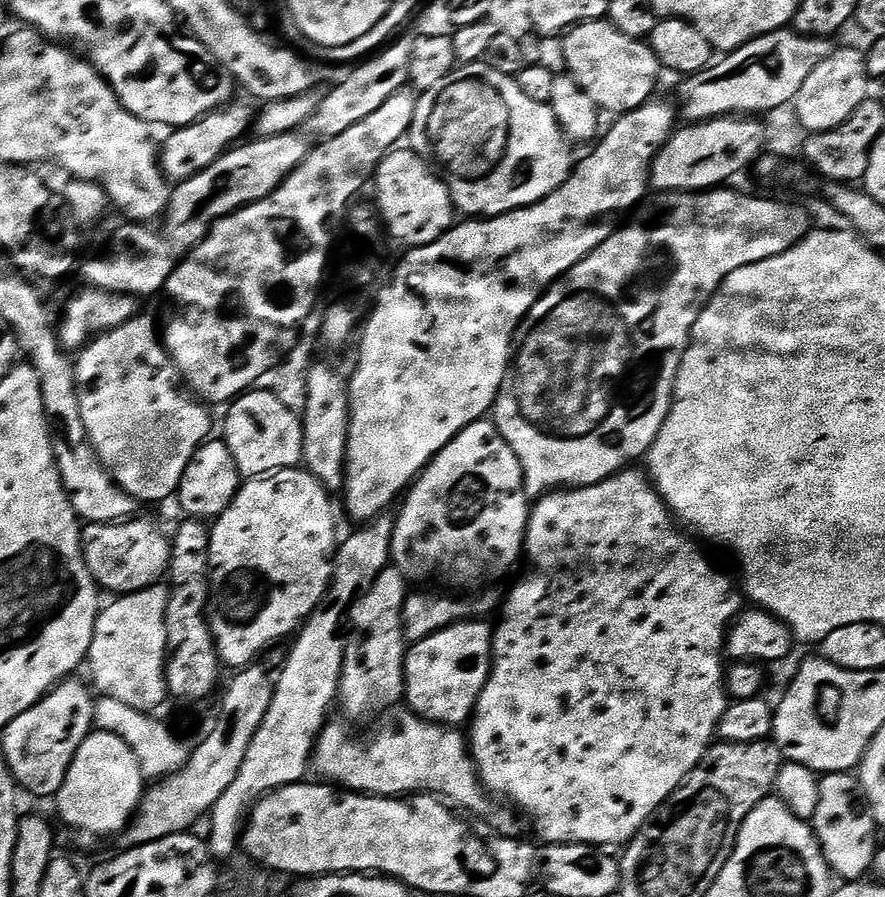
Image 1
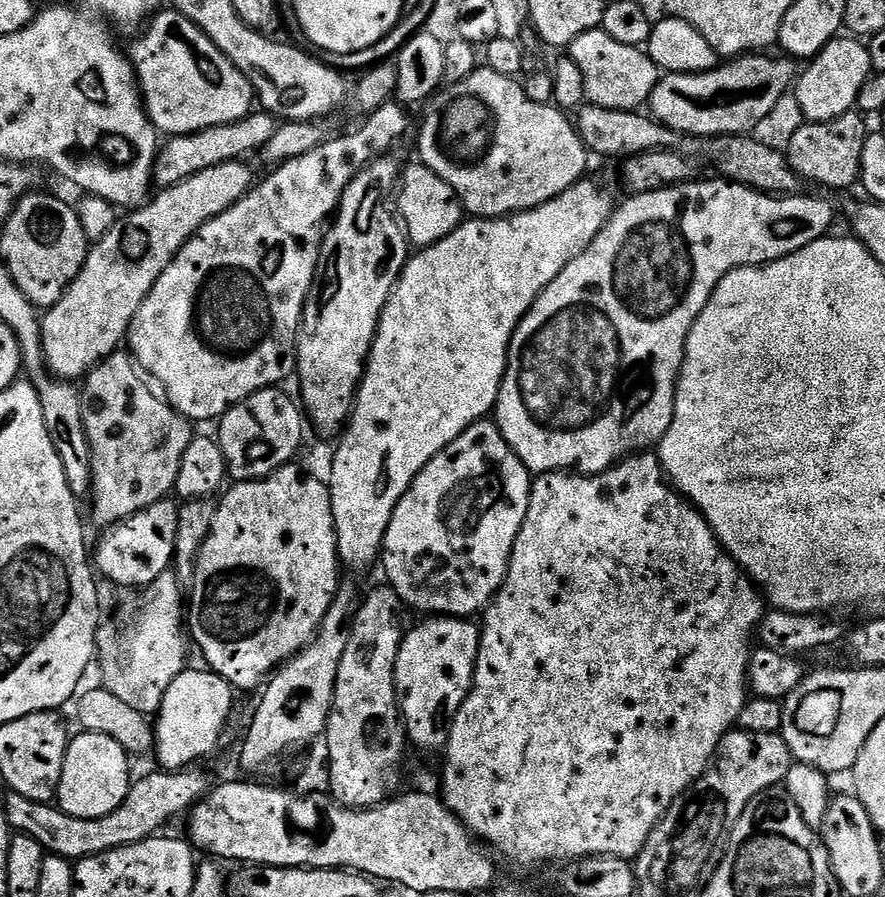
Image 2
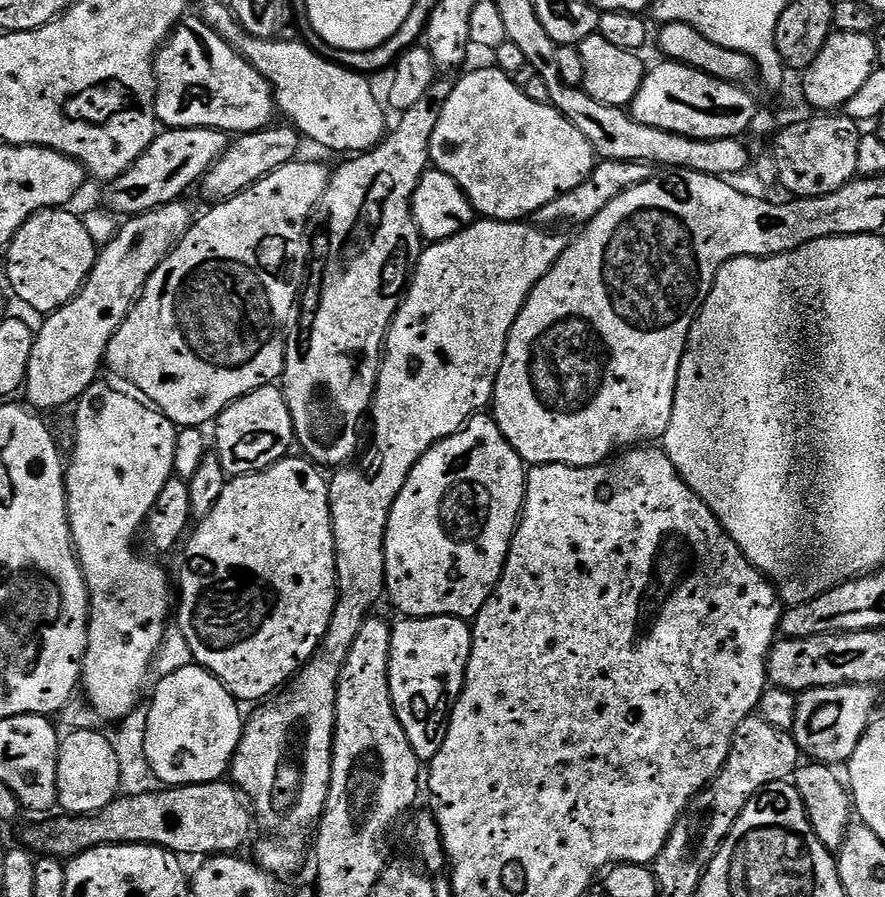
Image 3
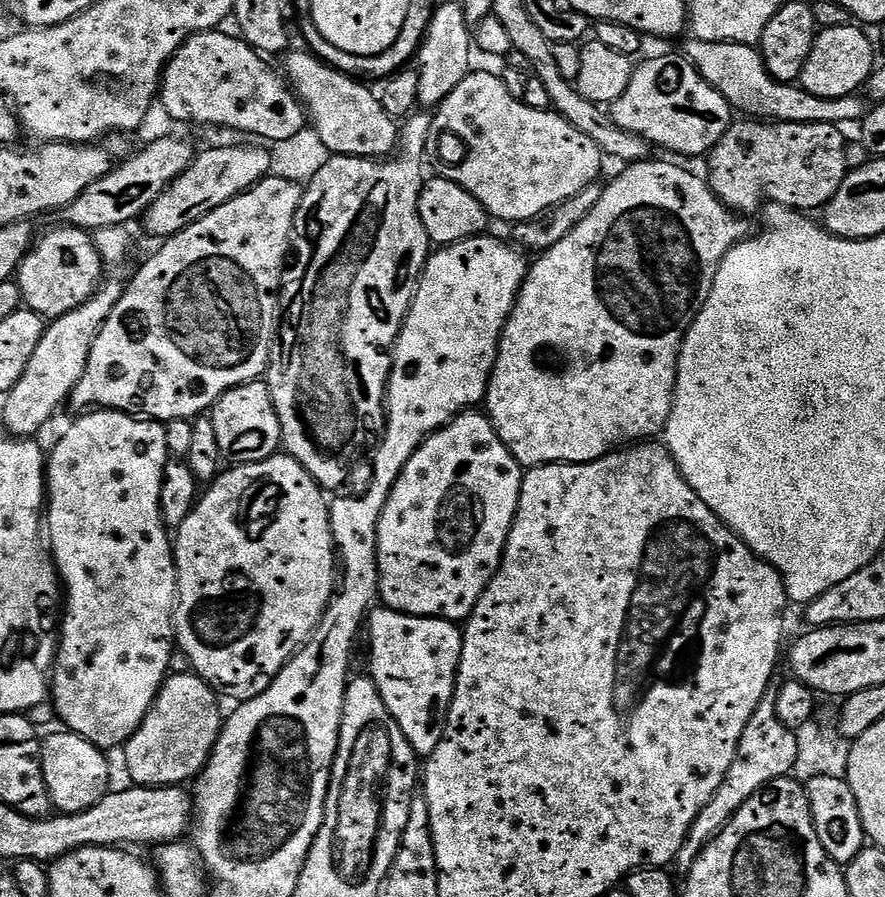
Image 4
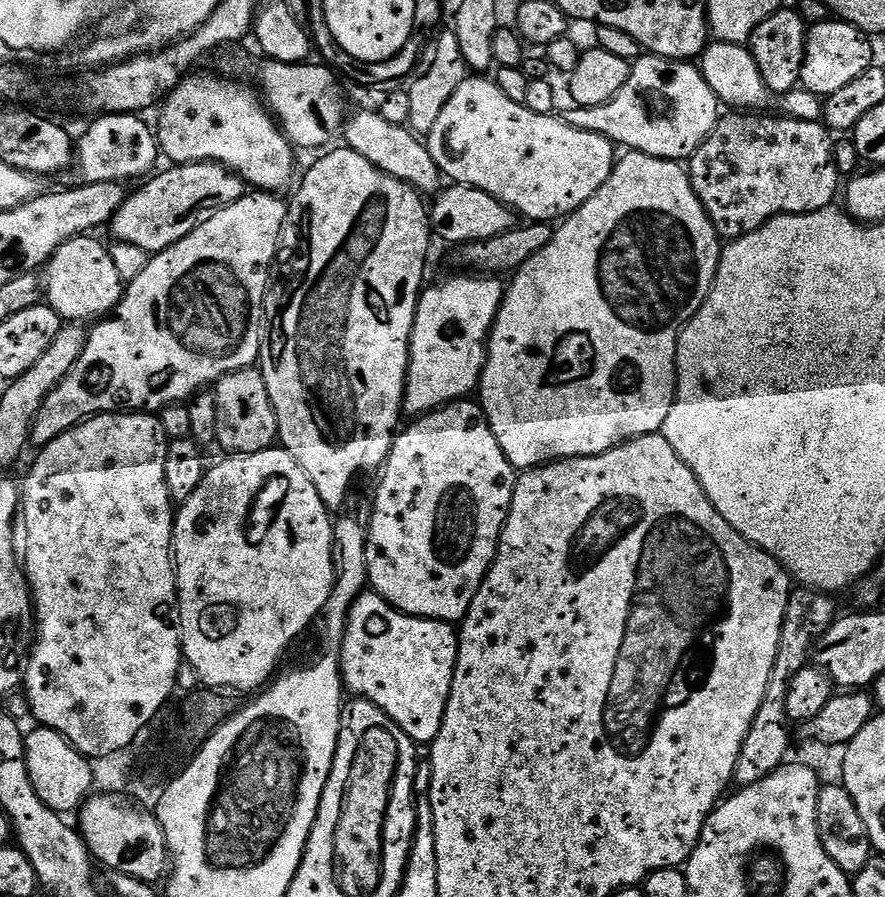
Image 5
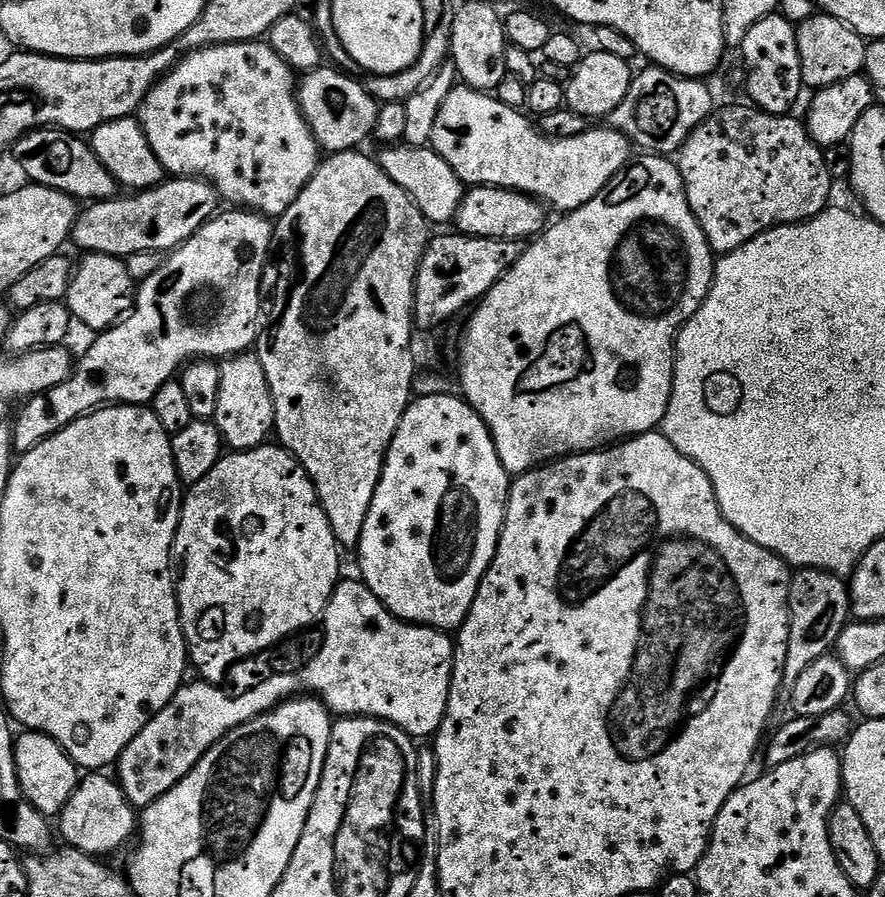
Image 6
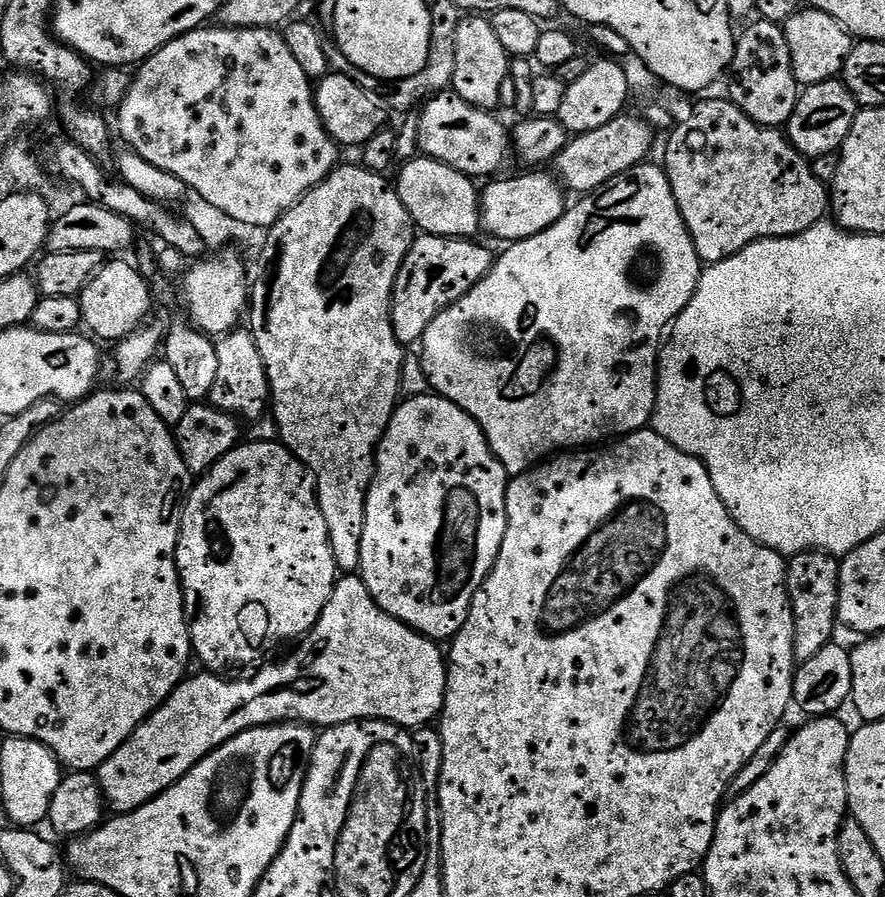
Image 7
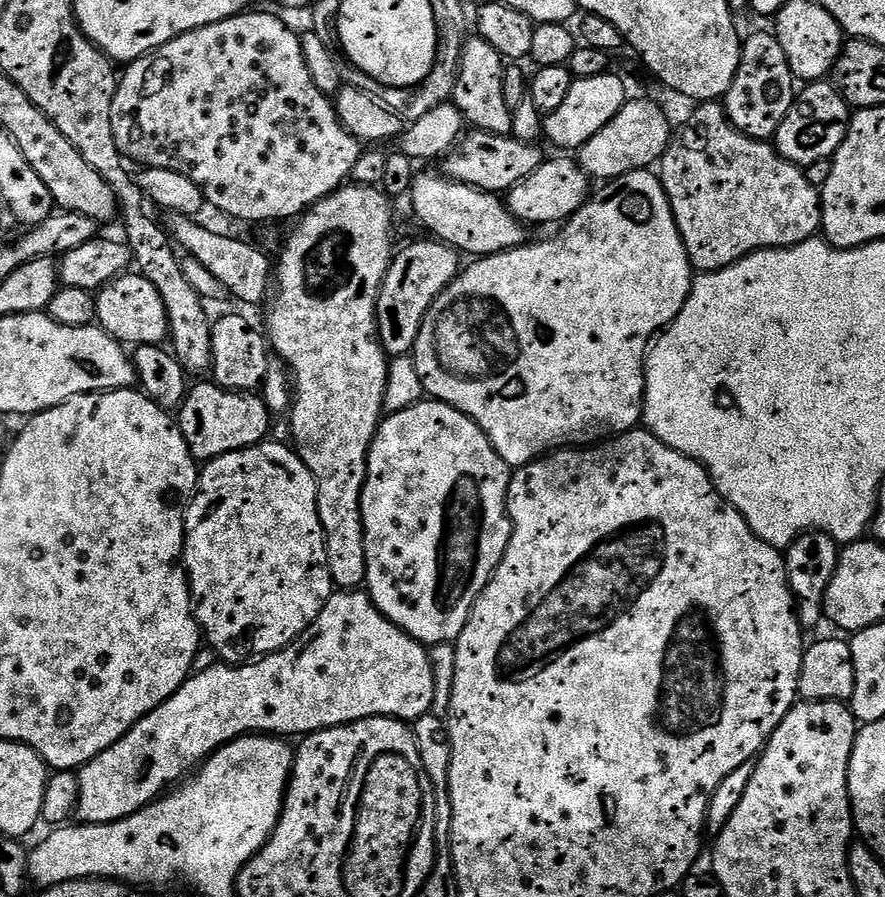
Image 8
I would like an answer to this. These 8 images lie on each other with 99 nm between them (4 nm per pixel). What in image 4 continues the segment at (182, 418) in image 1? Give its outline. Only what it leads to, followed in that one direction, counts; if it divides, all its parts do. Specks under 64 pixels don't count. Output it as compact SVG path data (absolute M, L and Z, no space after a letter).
M92 410L80 414L64 432L64 437L53 446L46 456L46 540L52 543L50 556L60 573L66 607L58 628L56 663L50 673L50 701L56 710L59 723L69 732L76 732L94 746L109 750L127 743L136 728L151 710L160 688L169 677L174 653L174 617L178 597L176 594L176 558L169 529L160 512L160 491L164 485L164 468L170 459L166 446L164 424L159 420L141 418L136 414L115 410Z

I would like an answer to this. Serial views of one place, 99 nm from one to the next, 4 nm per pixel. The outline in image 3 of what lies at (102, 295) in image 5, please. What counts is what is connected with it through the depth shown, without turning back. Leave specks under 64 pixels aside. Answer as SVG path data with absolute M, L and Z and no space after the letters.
M67 207L47 208L36 212L14 234L6 249L8 255L8 284L12 292L28 308L36 312L51 314L66 306L80 292L98 255L98 245L86 234L86 226L79 215L68 212Z

